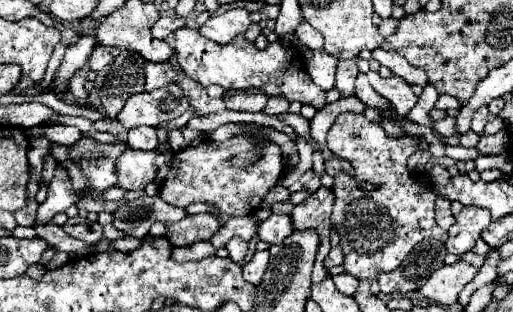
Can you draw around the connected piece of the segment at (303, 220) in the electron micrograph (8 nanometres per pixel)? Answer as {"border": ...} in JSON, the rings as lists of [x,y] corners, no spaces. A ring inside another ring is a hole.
{"border":[[[321,186],[317,192],[313,192],[305,202],[293,208],[293,228],[303,230],[303,228],[313,228],[321,236],[321,246],[319,246],[319,258],[315,260],[313,266],[313,282],[325,278],[329,272],[323,268],[323,260],[327,252],[331,250],[329,246],[329,232],[331,232],[331,208],[333,208],[333,190]]]}

